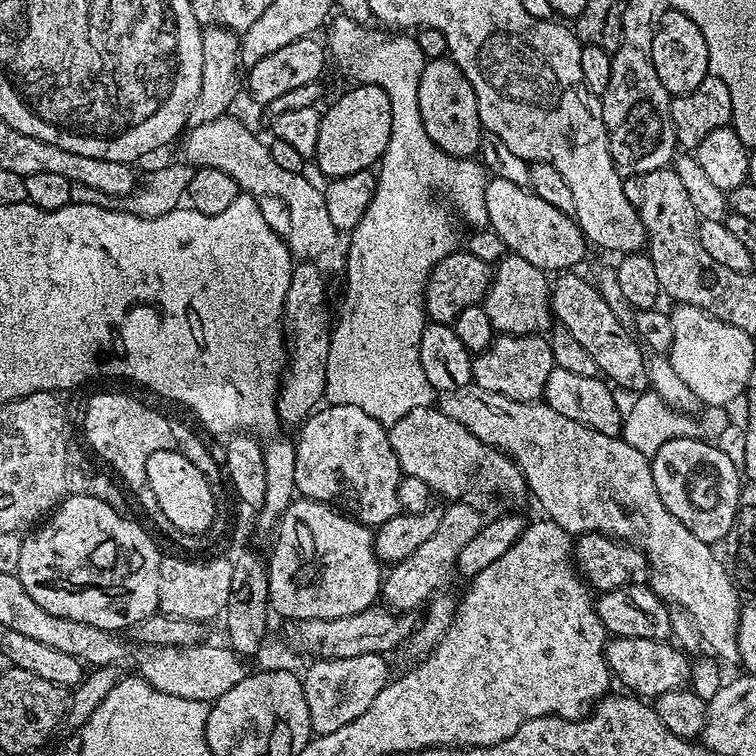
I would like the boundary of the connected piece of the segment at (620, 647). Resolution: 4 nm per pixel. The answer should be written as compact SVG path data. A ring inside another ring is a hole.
M612 636L604 645L604 660L615 679L621 680L629 693L641 698L655 698L685 687L692 670L689 657L675 643L650 638Z

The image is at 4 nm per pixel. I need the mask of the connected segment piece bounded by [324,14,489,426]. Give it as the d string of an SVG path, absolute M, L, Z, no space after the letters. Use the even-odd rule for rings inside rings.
M339 14L330 20L332 30L326 39L326 48L334 59L344 64L348 72L373 72L374 82L390 98L390 142L378 161L376 189L362 222L350 233L348 244L348 281L344 284L344 301L340 304L340 317L335 317L332 341L326 362L326 382L324 400L328 404L358 406L366 410L370 418L390 426L398 422L410 410L429 407L434 393L426 374L422 374L420 343L426 323L424 311L424 287L428 285L428 275L442 258L457 251L456 228L448 221L448 212L436 201L436 195L445 196L456 207L456 212L472 226L488 223L486 214L486 186L489 177L479 159L461 158L446 154L430 140L426 126L422 124L422 114L418 110L418 82L426 63L422 46L418 46L415 35L392 34L389 40L376 40L369 48L364 48L365 25L356 24L350 18Z

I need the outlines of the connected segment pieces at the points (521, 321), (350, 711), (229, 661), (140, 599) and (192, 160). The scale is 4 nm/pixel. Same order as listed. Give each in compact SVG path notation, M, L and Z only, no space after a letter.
M505 254L495 265L492 285L488 287L482 306L486 310L486 318L490 318L497 333L506 336L535 336L543 333L554 320L549 273L526 262L526 258Z
M378 653L360 654L354 658L338 658L337 660L321 660L317 659L312 662L308 668L308 673L303 673L302 681L304 686L306 705L309 706L310 722L312 723L312 731L317 736L325 736L326 734L334 734L334 730L342 730L342 726L346 726L346 722L354 722L354 718L358 718L358 714L366 714L366 710L370 707L370 702L374 702L374 698L385 684L389 683L387 659Z
M221 644L144 646L136 656L135 671L140 679L168 696L213 702L250 675L249 661Z
M79 495L65 496L39 527L23 537L22 555L18 557L14 574L22 582L26 594L30 594L42 610L120 634L159 609L158 570L162 552L156 549L147 530L135 524L135 519L118 514L97 496Z
M225 114L214 118L214 122L195 125L183 140L182 156L189 164L196 168L222 170L223 173L230 174L230 178L234 178L234 182L238 182L245 193L257 198L273 196L286 204L291 221L291 233L286 239L288 249L297 261L320 262L323 261L323 256L328 256L335 250L338 233L334 222L330 222L323 191L319 187L316 189L307 180L307 175L282 170L282 166L276 165L274 158L270 158L268 144L260 141L242 121L235 120L232 114Z

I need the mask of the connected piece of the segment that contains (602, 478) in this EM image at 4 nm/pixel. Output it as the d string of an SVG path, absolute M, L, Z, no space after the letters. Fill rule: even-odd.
M475 386L445 392L439 397L438 407L454 422L462 422L474 438L498 448L505 456L516 461L524 475L529 493L536 495L538 503L544 507L543 515L553 520L562 530L570 534L582 532L601 532L626 544L633 544L648 559L648 584L652 592L665 604L675 606L679 611L688 612L694 626L700 632L700 639L712 647L711 655L725 665L736 664L738 654L738 626L742 596L730 575L729 569L715 556L713 545L702 542L662 506L658 498L658 486L654 486L654 474L649 457L643 456L620 436L607 436L593 428L582 426L570 418L550 410L543 402L531 400L522 402L482 390Z

